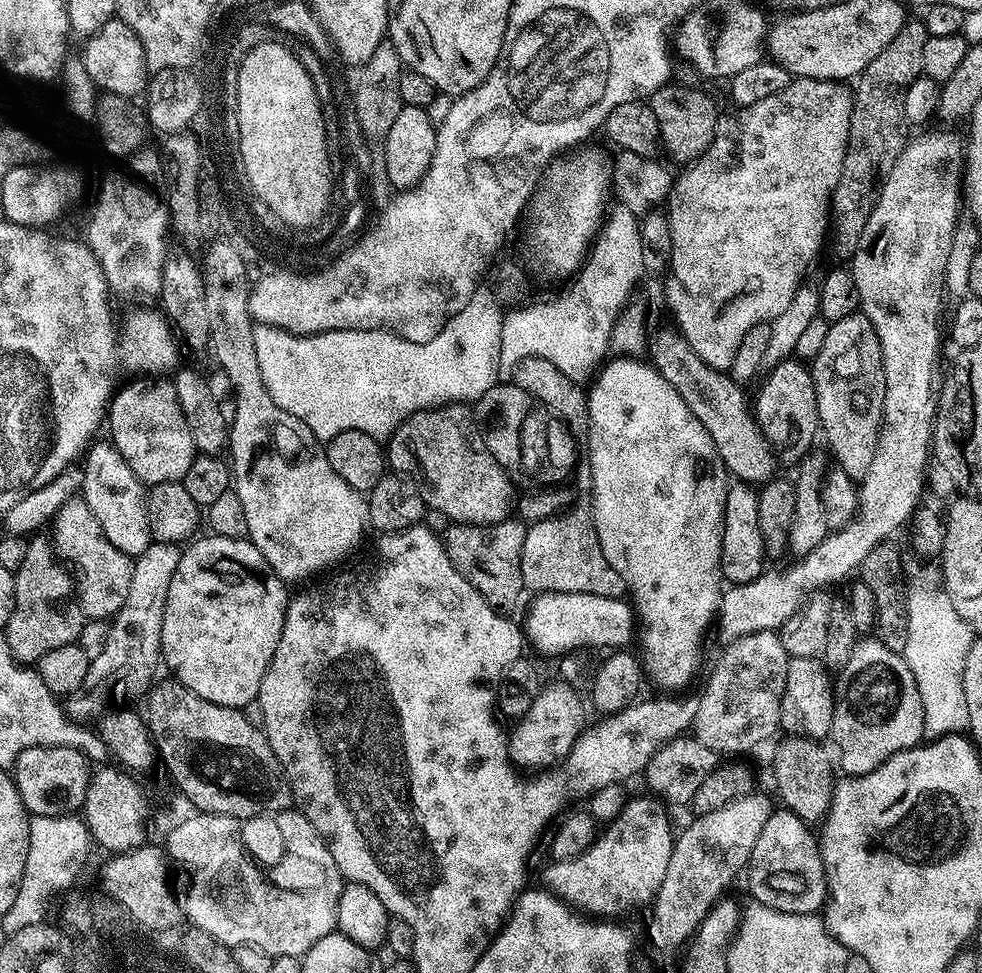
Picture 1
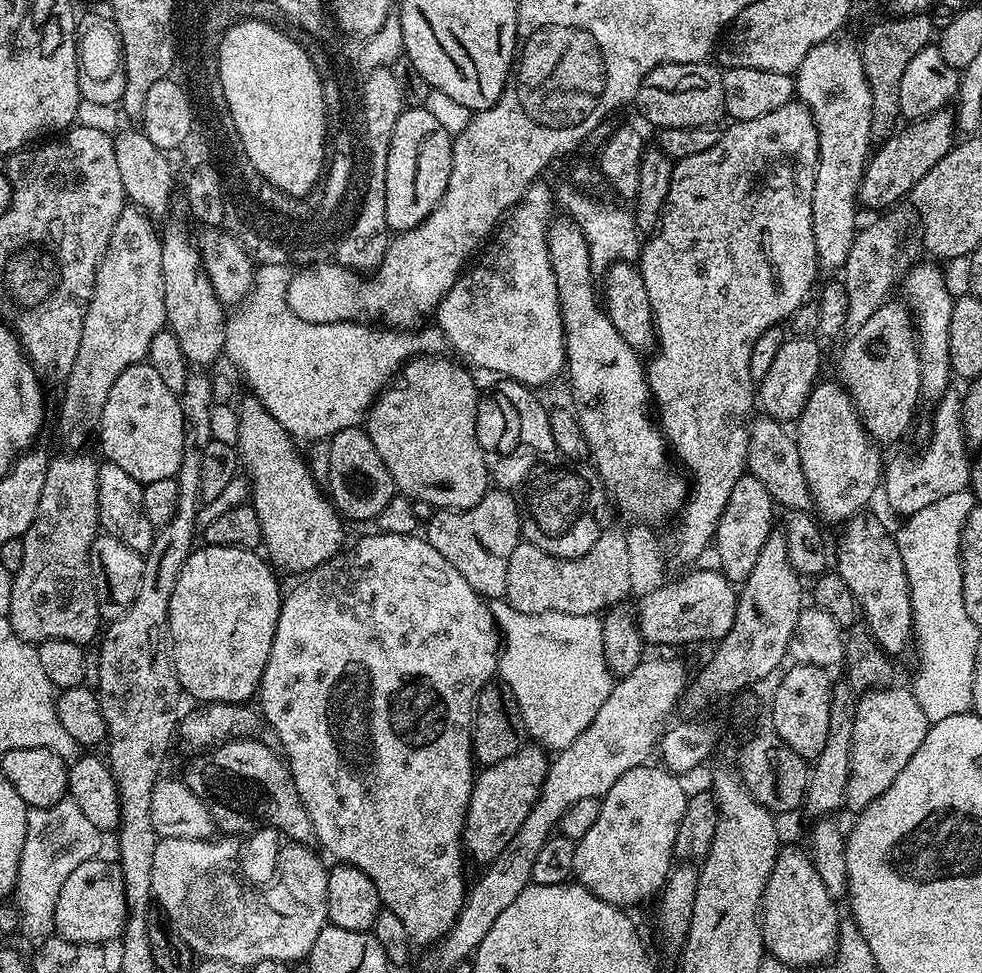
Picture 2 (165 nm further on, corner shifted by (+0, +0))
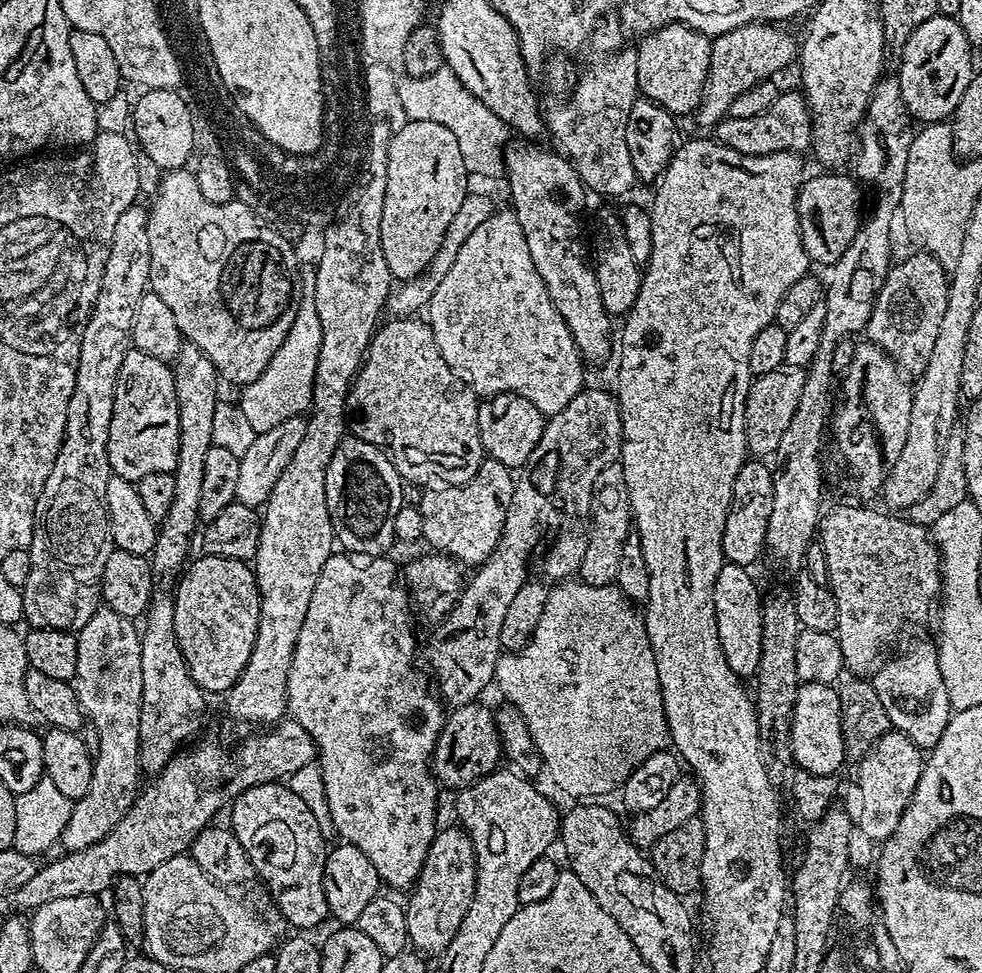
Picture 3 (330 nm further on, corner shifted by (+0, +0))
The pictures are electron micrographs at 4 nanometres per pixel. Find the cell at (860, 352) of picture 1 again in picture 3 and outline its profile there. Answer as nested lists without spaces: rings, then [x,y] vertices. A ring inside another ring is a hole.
[[[916,250],[901,264],[893,263],[889,267],[888,277],[876,293],[876,303],[872,305],[866,329],[867,339],[877,344],[909,377],[920,377],[930,362],[930,354],[934,354],[934,341],[938,338],[942,314],[946,314],[949,279],[945,265],[937,257]]]

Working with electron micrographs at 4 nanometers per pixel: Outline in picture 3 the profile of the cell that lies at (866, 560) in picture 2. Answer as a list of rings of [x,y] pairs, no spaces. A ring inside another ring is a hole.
[[[916,644],[913,648],[906,649],[901,656],[887,660],[871,673],[870,679],[874,690],[878,690],[882,706],[886,706],[888,723],[921,750],[930,750],[936,745],[938,738],[942,738],[942,730],[946,730],[948,719],[953,713],[950,698],[946,694],[946,682],[942,682],[937,645]]]

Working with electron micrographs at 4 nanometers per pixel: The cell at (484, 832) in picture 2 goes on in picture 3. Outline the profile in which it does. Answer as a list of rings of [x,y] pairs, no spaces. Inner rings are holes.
[[[456,826],[441,827],[432,840],[416,883],[410,889],[412,897],[406,900],[404,910],[404,931],[417,953],[443,952],[466,916],[475,885],[476,858],[472,855],[472,841],[467,832]]]

